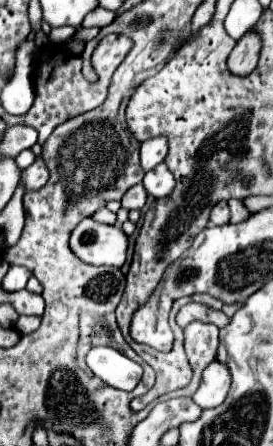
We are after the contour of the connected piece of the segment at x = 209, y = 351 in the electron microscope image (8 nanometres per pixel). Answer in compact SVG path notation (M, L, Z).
M193 322L185 328L185 342L187 342L187 358L193 368L193 378L187 384L187 396L193 396L201 382L203 368L215 360L217 346L219 346L219 328L213 324Z

